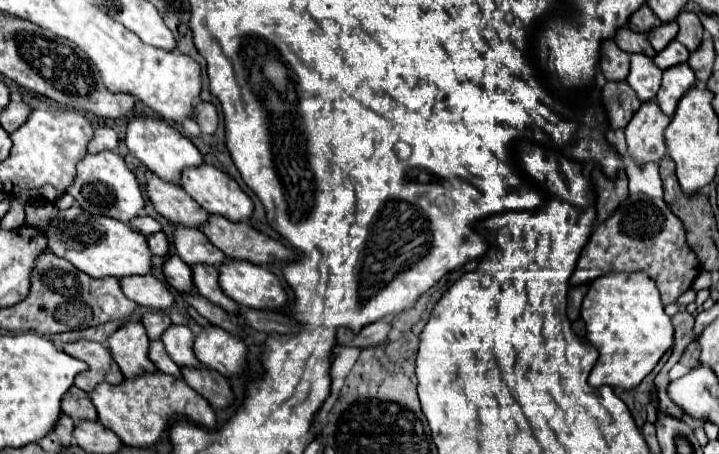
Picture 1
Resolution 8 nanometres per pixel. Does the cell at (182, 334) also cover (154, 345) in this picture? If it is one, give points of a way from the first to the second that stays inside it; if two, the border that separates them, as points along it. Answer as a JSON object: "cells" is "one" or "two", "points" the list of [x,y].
{"cells":"two","points":[[161,339],[167,354],[169,354],[177,366],[181,367]]}

